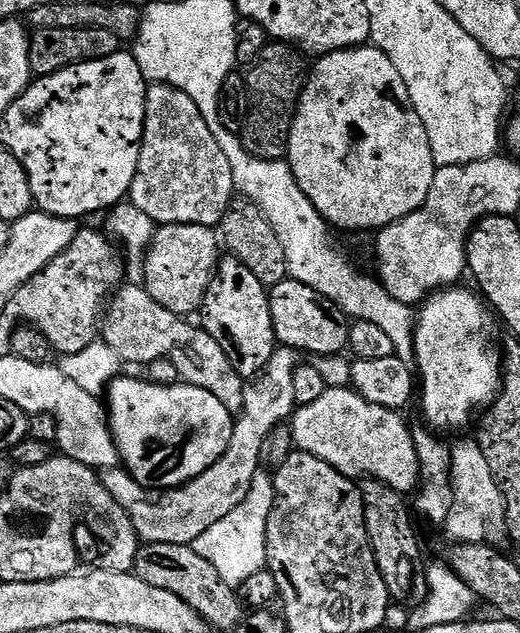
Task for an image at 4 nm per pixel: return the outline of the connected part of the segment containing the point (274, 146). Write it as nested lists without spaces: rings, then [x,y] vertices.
[[[270,43],[251,62],[249,73],[246,73],[248,87],[248,115],[244,118],[242,144],[247,153],[252,153],[263,161],[283,161],[288,155],[288,136],[296,118],[296,107],[300,104],[300,96],[306,80],[305,58],[293,46],[287,43]]]

